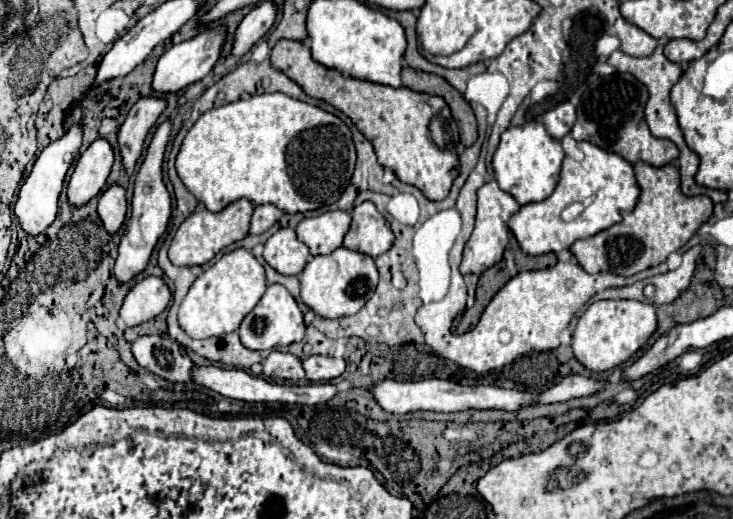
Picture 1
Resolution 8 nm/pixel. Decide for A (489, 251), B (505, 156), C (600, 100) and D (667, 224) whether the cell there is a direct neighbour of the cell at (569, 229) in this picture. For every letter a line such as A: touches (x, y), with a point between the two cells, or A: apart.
A: touches (508, 220)
B: touches (552, 190)
C: touches (606, 150)
D: touches (623, 213)

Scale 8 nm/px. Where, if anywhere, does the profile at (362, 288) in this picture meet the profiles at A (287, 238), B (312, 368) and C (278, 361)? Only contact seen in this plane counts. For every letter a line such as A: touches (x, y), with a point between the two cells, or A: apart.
A: touches (304, 266)
B: apart
C: apart

